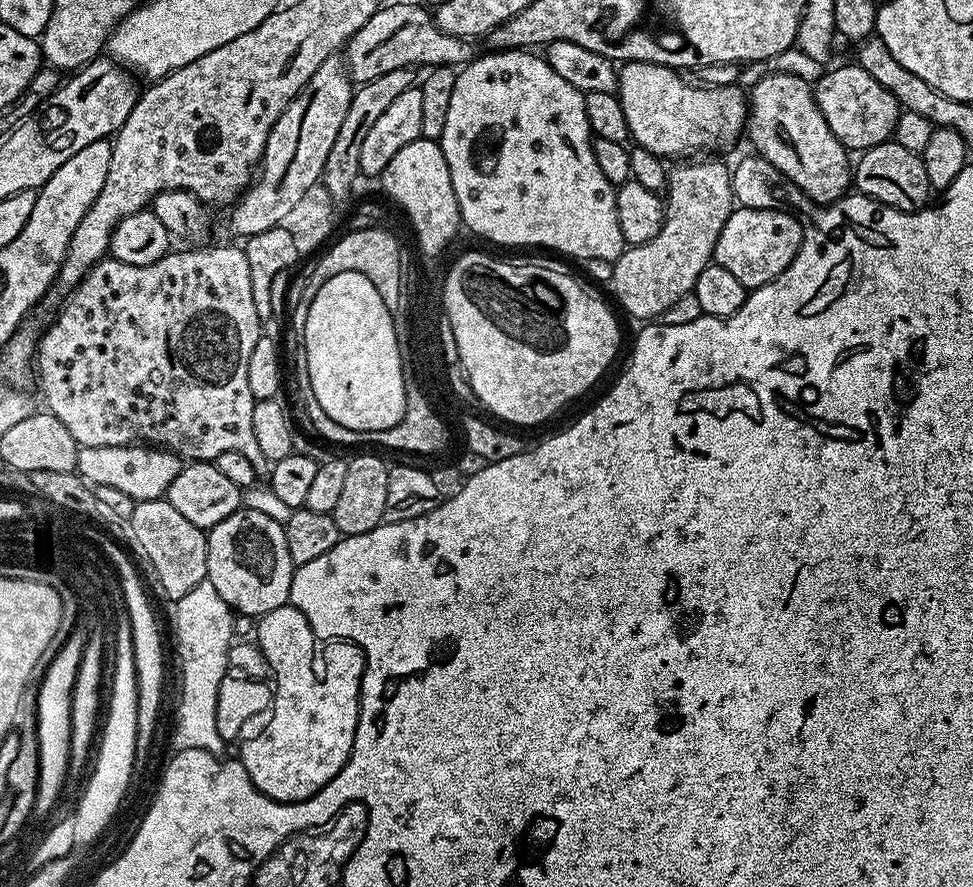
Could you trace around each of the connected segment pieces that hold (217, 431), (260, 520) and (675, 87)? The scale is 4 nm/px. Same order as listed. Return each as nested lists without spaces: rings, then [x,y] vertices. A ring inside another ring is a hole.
[[[192,246],[188,252],[176,252],[170,250],[162,258],[158,258],[158,262],[154,262],[150,266],[130,266],[126,262],[118,262],[111,258],[99,260],[98,263],[88,271],[87,274],[80,279],[79,284],[67,293],[68,297],[64,300],[64,305],[60,308],[60,313],[52,320],[52,325],[48,329],[43,329],[42,335],[39,337],[36,345],[36,355],[34,357],[34,376],[40,379],[40,392],[44,395],[43,407],[54,414],[54,418],[58,418],[58,422],[62,422],[62,426],[66,426],[66,430],[70,430],[70,434],[74,434],[77,445],[80,448],[93,448],[94,446],[122,446],[133,442],[147,442],[152,446],[159,446],[167,451],[176,453],[181,458],[191,458],[196,462],[212,462],[216,456],[227,451],[238,451],[244,454],[246,458],[253,464],[253,468],[258,474],[264,474],[269,471],[270,462],[262,454],[262,449],[258,447],[258,442],[254,439],[254,406],[256,401],[252,399],[250,394],[250,378],[246,378],[246,366],[250,366],[250,353],[254,350],[254,346],[258,342],[258,338],[262,335],[262,321],[258,318],[258,310],[254,310],[254,293],[250,290],[250,262],[246,262],[246,254],[243,247],[237,248],[212,248],[213,246]]]
[[[241,507],[207,533],[207,580],[237,613],[251,618],[265,616],[270,610],[289,603],[292,595],[294,565],[286,550],[286,534],[279,524],[258,510]]]
[[[630,60],[621,63],[618,68],[618,95],[622,102],[622,111],[626,113],[629,137],[639,147],[650,150],[650,154],[667,158],[672,162],[681,158],[692,158],[697,154],[712,154],[715,148],[724,148],[739,138],[745,131],[750,115],[750,104],[745,89],[727,84],[721,88],[697,86],[691,79],[683,80],[681,73],[665,64],[651,64]]]

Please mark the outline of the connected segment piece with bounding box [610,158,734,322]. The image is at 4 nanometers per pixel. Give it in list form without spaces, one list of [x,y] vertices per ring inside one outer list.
[[[692,158],[687,162],[677,163],[669,171],[662,230],[658,230],[658,234],[650,238],[650,242],[625,247],[612,265],[612,292],[616,295],[617,302],[639,322],[655,321],[666,310],[670,310],[670,306],[674,306],[674,302],[678,302],[682,294],[692,291],[698,282],[698,274],[702,274],[702,270],[713,263],[718,234],[722,226],[726,226],[726,218],[730,218],[734,211],[734,199],[729,165],[712,159],[716,158]]]

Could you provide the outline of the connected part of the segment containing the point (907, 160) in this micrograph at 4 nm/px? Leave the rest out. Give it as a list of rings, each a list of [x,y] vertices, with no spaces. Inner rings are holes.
[[[889,142],[863,149],[859,156],[860,161],[854,164],[854,188],[859,195],[868,196],[900,212],[918,212],[929,203],[926,166],[917,153]]]

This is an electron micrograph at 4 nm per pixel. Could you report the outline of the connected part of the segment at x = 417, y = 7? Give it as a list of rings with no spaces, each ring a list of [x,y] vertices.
[[[388,4],[376,9],[376,13],[368,19],[366,26],[359,28],[346,45],[346,67],[349,76],[357,85],[374,82],[374,78],[382,78],[382,74],[390,74],[390,70],[412,68],[416,64],[427,66],[463,66],[476,59],[478,49],[471,39],[463,36],[446,34],[436,24],[436,17],[431,11],[427,12],[420,4]]]

